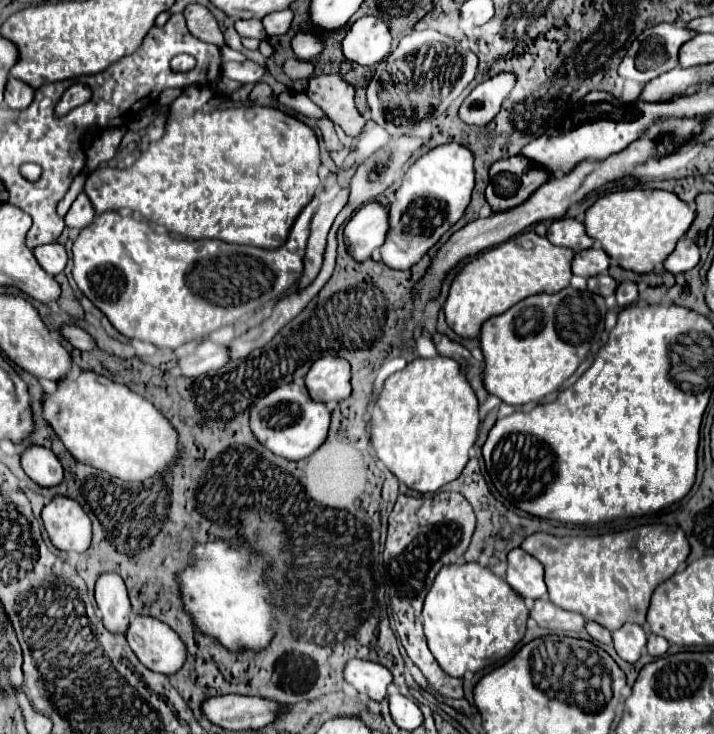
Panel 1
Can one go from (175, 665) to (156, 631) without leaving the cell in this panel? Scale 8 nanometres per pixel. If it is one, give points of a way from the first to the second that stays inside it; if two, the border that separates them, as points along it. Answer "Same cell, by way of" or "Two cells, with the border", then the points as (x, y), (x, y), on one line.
Same cell, by way of (163, 648)

